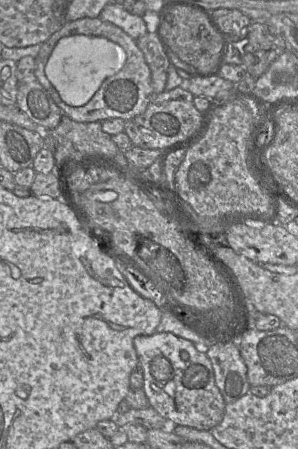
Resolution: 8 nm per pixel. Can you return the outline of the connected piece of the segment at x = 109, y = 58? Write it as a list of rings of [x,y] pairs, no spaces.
[[[73,35],[61,38],[45,66],[45,75],[69,106],[89,102],[105,79],[118,73],[126,63],[126,53],[118,44],[102,37]]]

